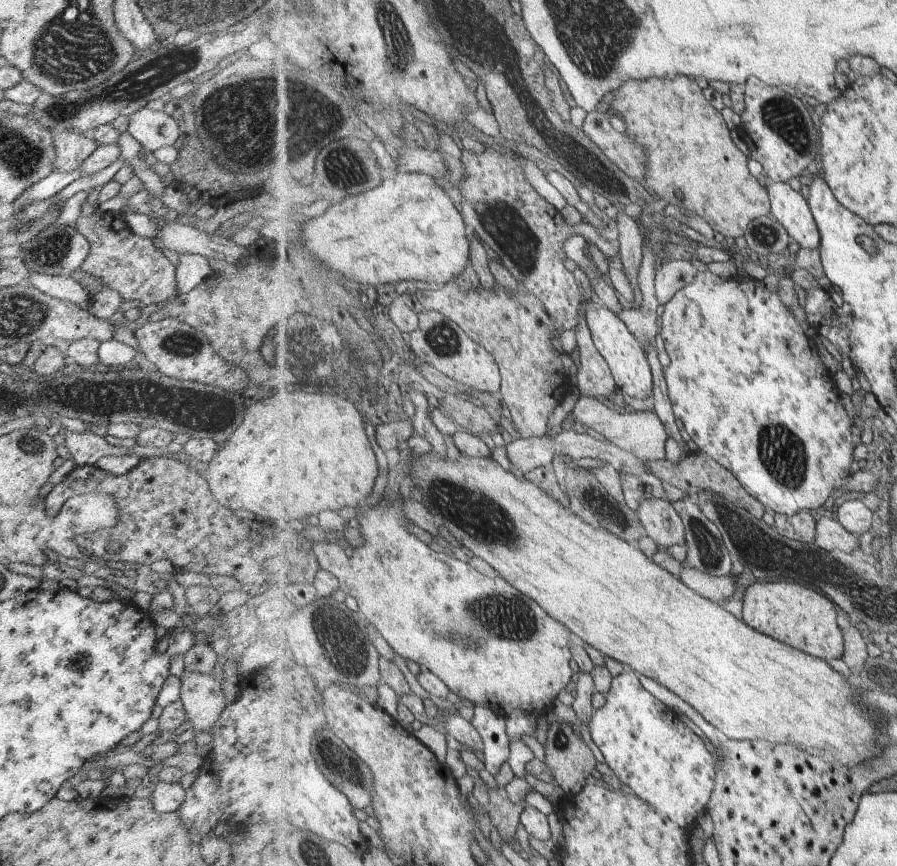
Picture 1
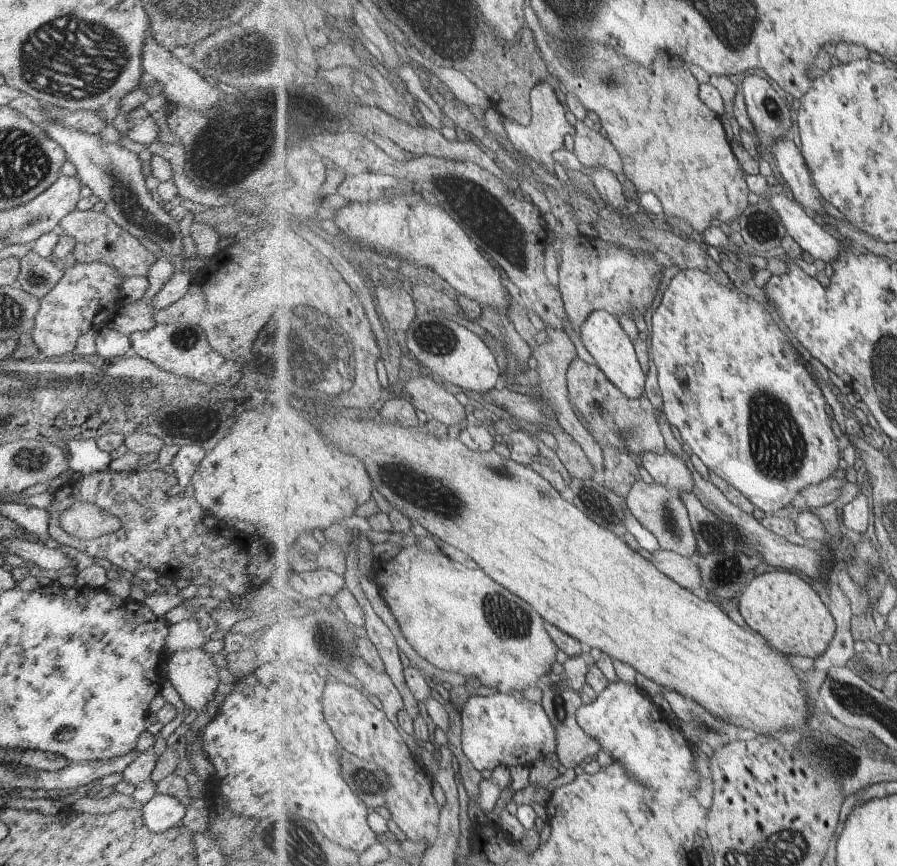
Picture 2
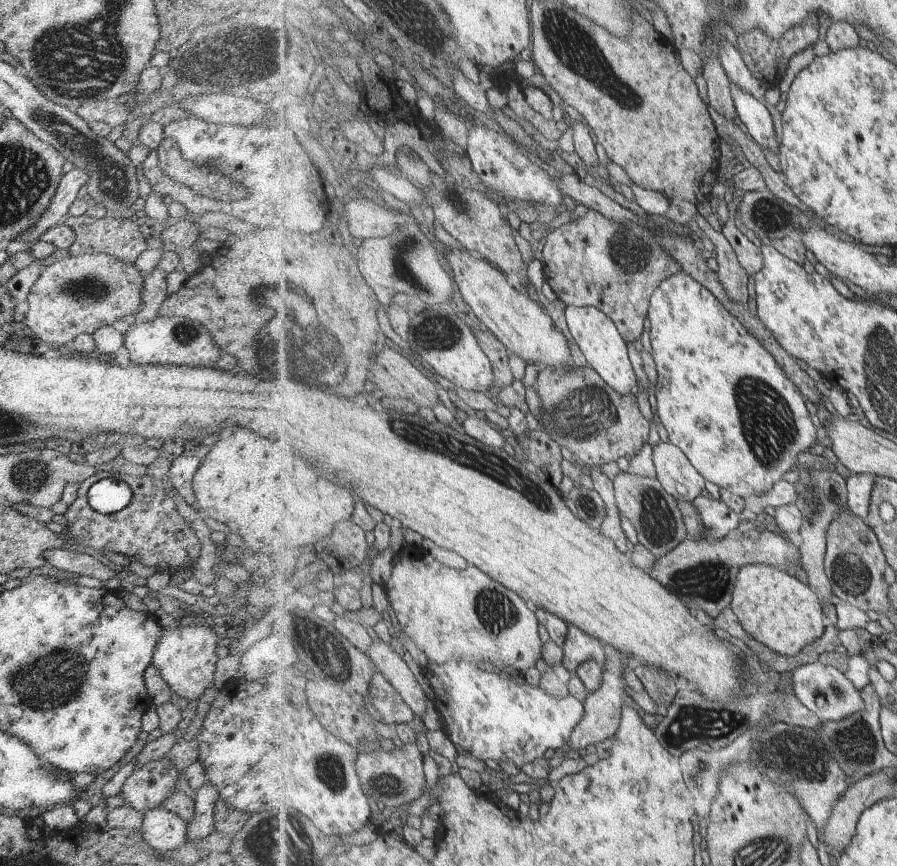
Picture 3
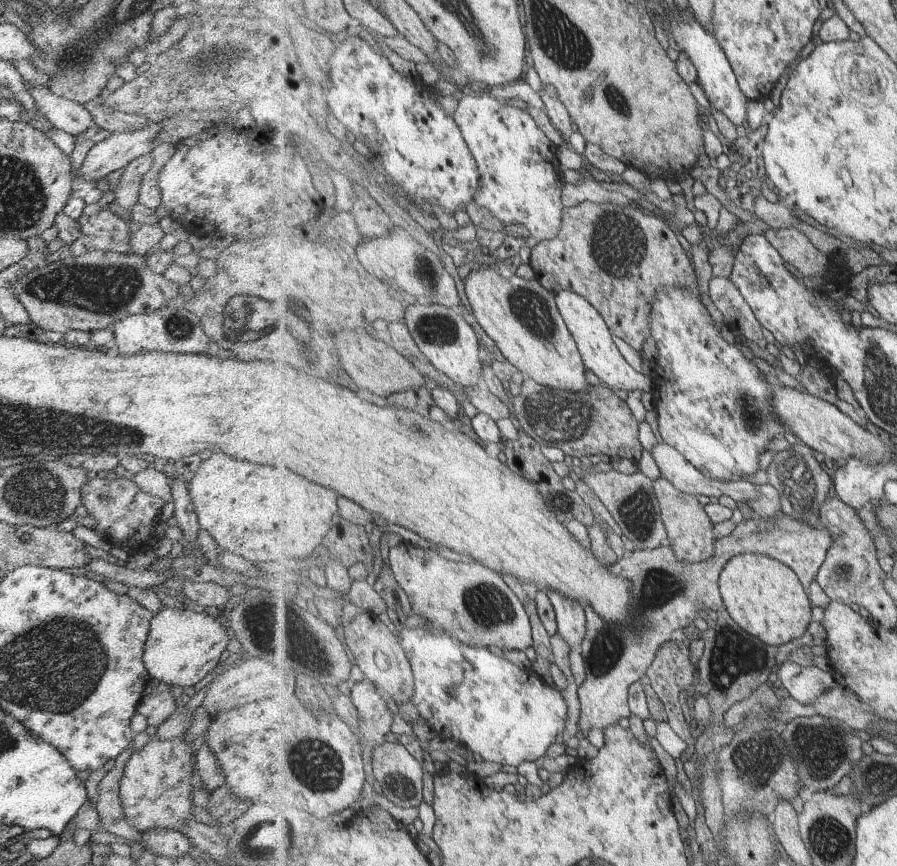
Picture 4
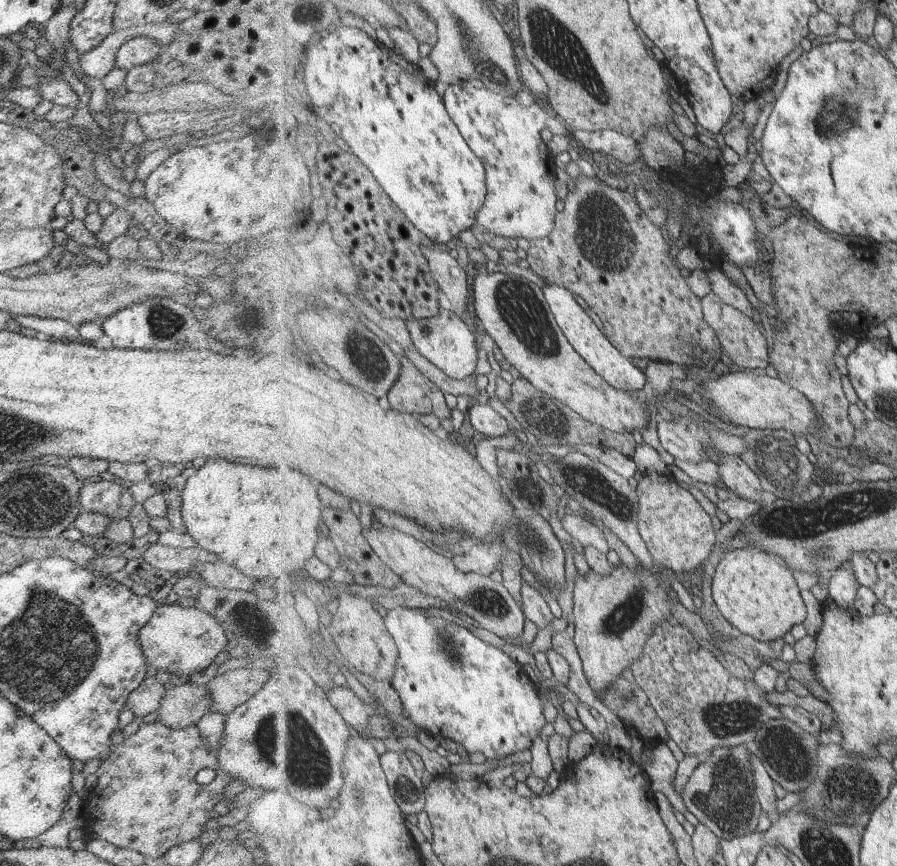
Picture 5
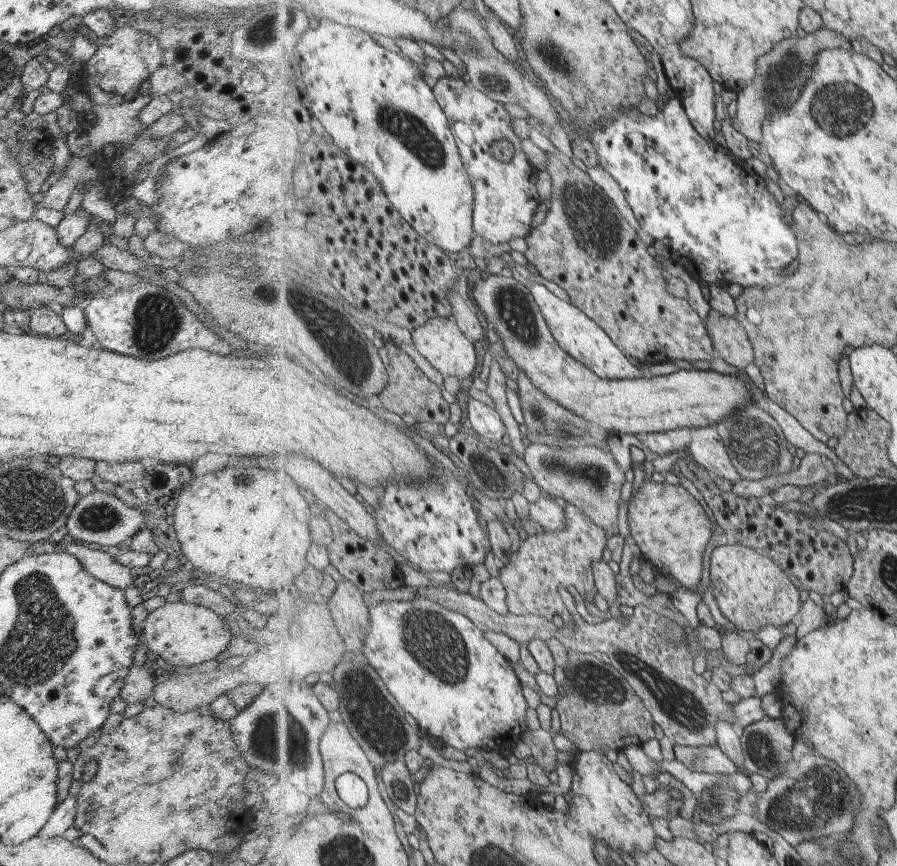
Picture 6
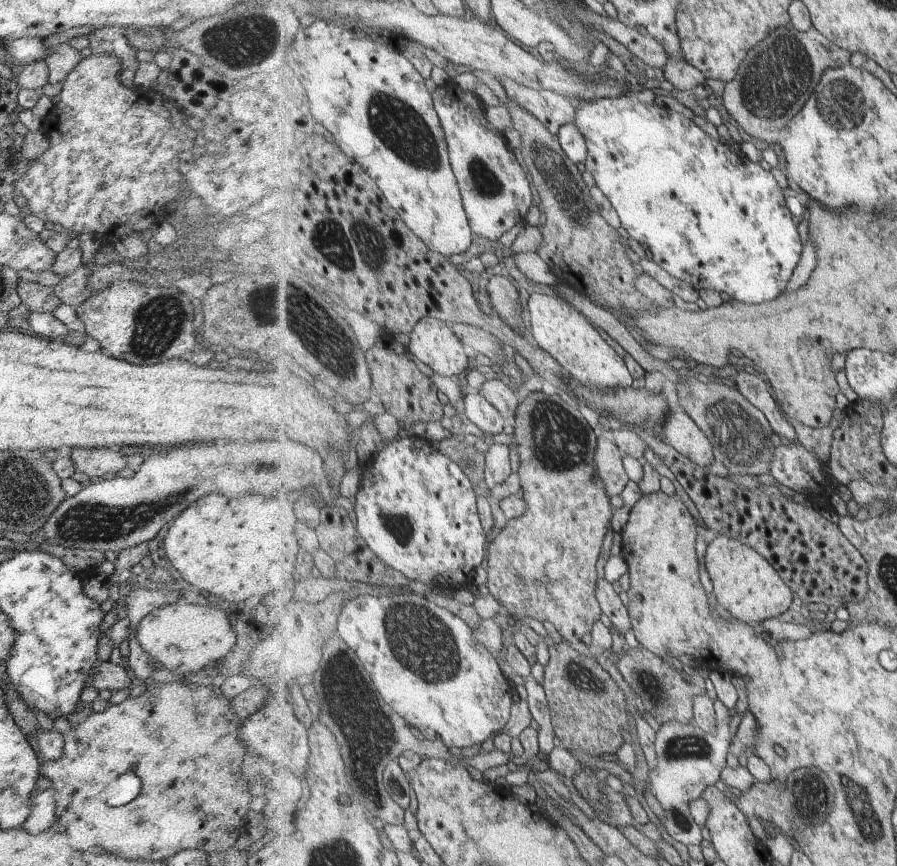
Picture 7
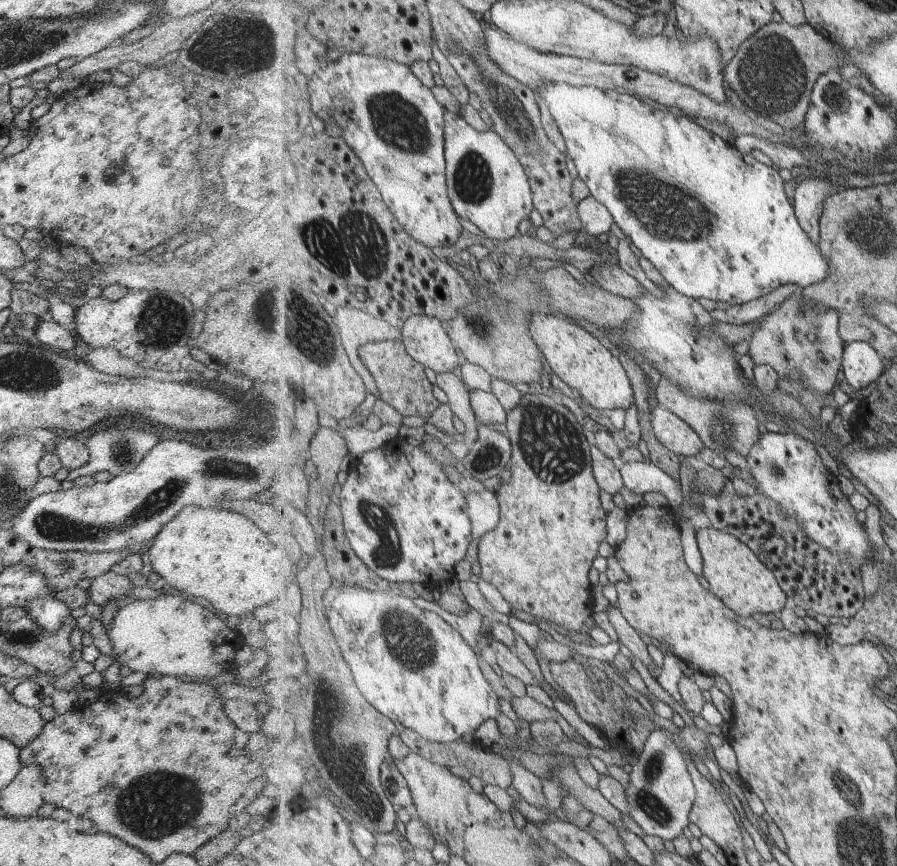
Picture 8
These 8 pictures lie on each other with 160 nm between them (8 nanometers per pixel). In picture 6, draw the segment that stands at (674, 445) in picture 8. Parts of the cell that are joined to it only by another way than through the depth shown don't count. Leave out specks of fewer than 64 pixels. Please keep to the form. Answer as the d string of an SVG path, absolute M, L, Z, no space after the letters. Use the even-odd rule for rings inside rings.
M700 427L691 430L691 442L687 451L701 467L731 483L741 480L741 474L731 462L731 456L717 432L717 428Z

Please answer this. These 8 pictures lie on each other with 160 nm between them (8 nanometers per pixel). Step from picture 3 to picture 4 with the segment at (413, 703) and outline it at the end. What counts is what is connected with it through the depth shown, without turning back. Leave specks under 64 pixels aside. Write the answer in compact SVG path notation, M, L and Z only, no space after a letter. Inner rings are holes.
M359 612L359 616L353 618L353 624L347 632L345 644L353 656L354 664L364 674L364 678L373 682L382 693L387 694L393 701L411 703L413 694L415 694L415 682L409 658L398 636L395 636L381 622L379 616L373 613Z

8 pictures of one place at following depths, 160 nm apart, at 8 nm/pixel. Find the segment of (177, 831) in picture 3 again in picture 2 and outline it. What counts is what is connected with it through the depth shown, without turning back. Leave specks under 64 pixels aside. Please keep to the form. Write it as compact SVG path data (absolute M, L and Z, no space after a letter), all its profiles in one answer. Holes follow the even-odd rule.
M155 793L142 807L144 825L154 833L180 824L185 804L174 796Z

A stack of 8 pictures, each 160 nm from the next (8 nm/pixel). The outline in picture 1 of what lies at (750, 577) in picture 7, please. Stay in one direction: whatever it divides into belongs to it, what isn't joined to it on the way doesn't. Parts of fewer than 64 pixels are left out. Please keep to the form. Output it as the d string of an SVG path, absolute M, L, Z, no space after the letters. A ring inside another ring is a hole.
M763 582L749 585L741 597L744 601L742 619L756 631L819 659L827 661L842 659L845 652L845 640L844 632L838 622L837 606L821 591L815 592L813 588L793 582Z

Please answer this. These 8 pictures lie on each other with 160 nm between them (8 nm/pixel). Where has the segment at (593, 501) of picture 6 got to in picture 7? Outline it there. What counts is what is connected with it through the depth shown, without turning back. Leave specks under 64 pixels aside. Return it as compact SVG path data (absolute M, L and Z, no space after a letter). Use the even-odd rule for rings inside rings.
M598 438L597 454L594 454L596 472L609 497L619 496L629 484L624 455L615 441Z

